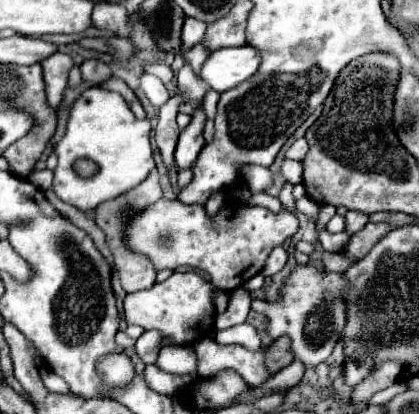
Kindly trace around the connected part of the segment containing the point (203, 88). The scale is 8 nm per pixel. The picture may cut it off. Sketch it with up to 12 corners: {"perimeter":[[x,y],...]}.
{"perimeter":[[185,65],[177,73],[183,103],[195,103],[209,87]]}

